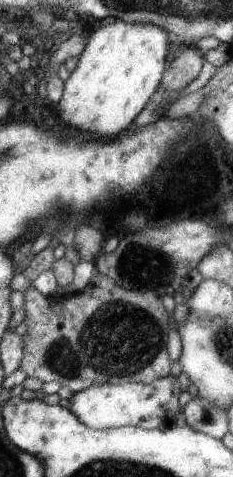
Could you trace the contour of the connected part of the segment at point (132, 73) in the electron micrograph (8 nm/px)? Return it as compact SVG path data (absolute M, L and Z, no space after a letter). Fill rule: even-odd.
M115 20L96 30L88 39L77 68L65 81L65 92L58 103L62 121L116 137L134 125L134 119L144 111L156 89L161 87L168 65L166 55L178 35L152 24L131 24Z

